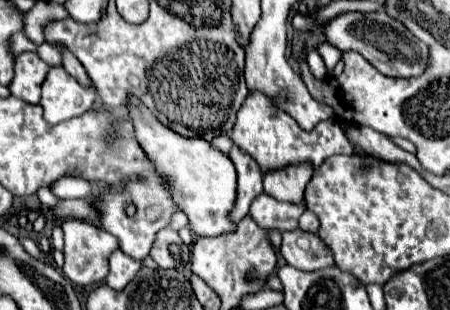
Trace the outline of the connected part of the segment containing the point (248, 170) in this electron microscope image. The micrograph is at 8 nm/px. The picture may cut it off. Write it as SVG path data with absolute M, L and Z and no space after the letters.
M233 145L227 155L237 169L237 203L231 213L231 219L239 223L249 213L251 201L259 193L263 193L263 183L261 183L263 173L259 171L259 165L255 163L255 159L251 159L245 151L239 151L239 147Z

